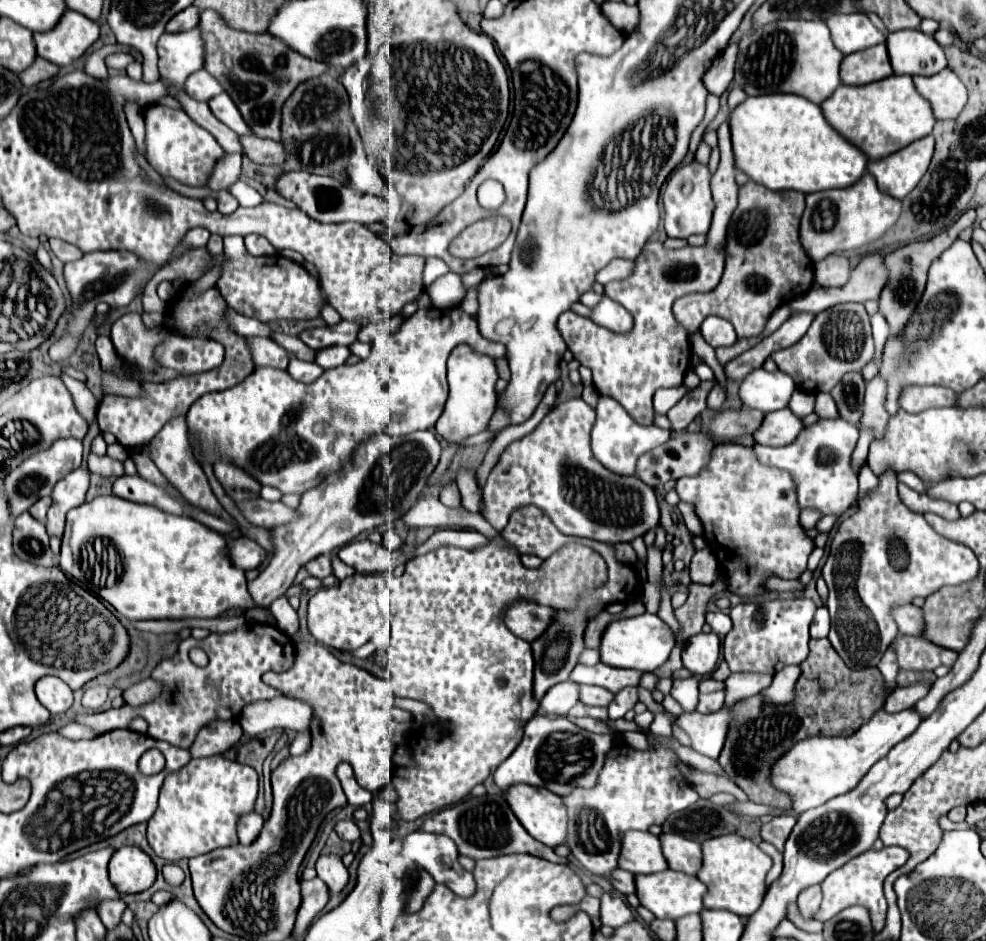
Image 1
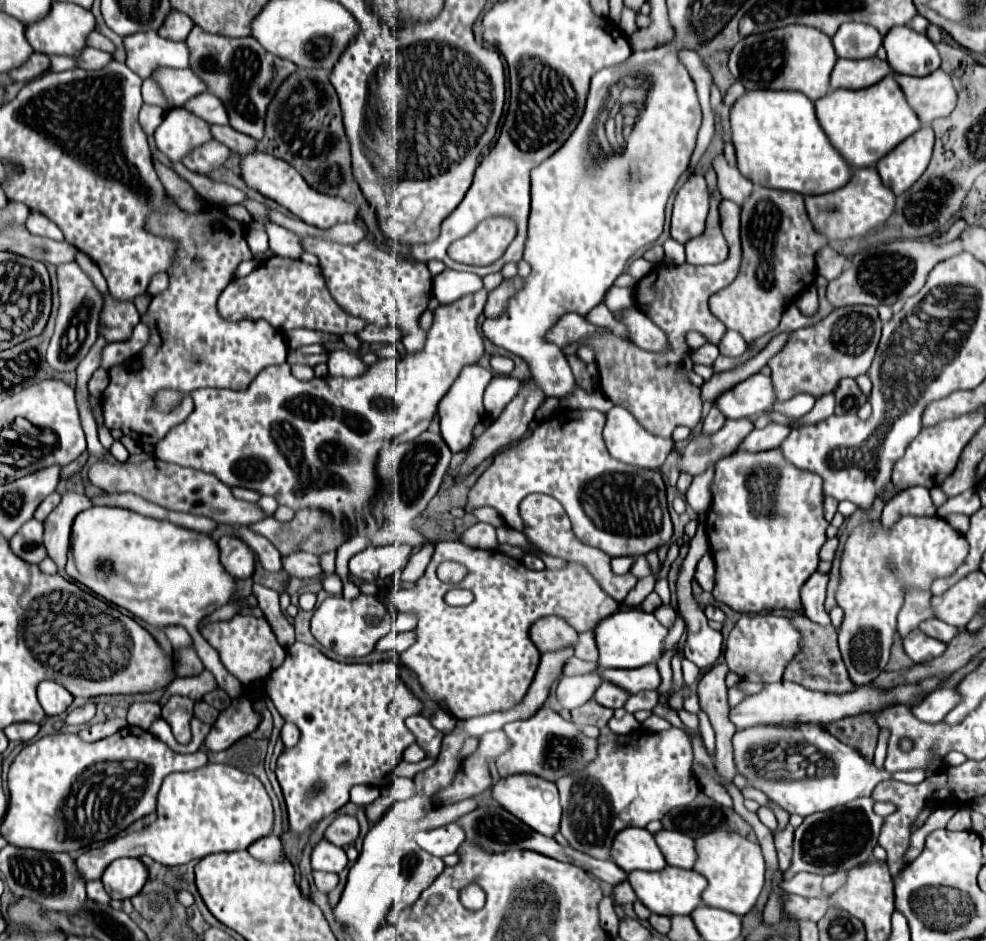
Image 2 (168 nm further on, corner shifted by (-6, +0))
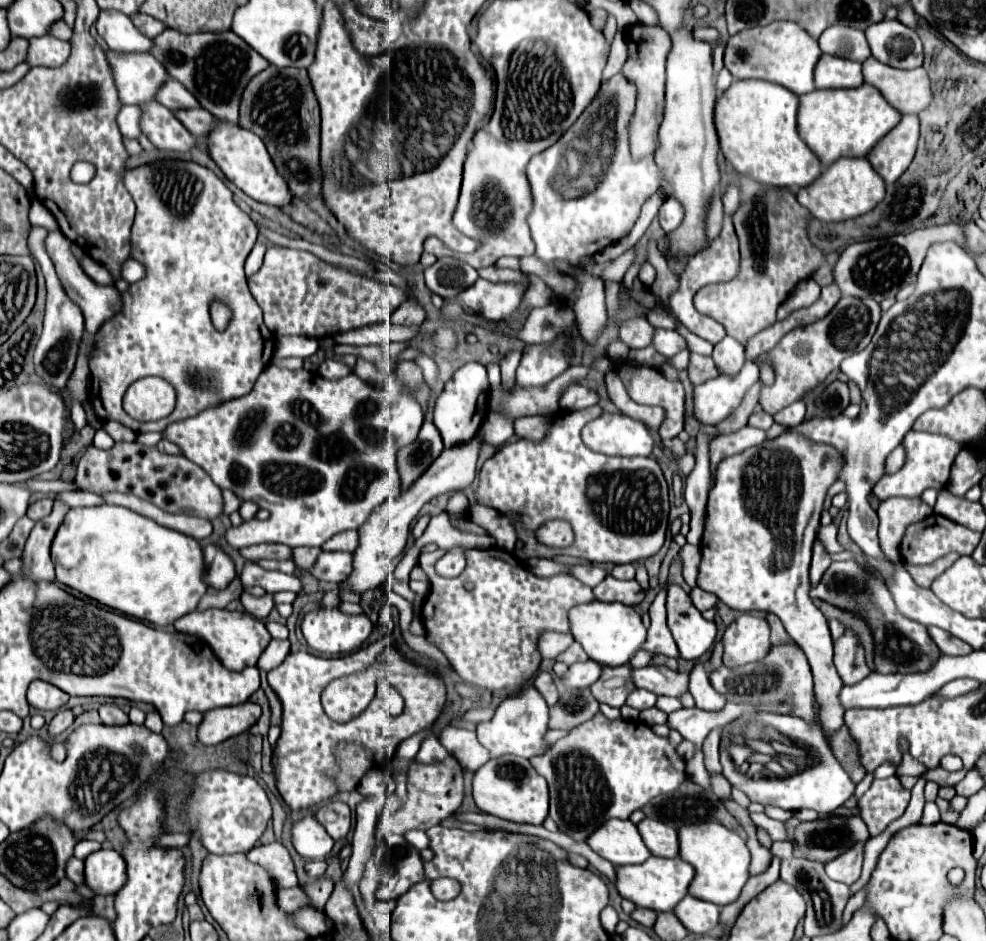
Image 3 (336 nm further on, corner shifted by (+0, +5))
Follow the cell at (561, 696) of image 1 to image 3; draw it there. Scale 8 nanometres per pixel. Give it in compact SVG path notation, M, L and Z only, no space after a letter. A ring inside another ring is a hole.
M592 660L576 662L568 668L562 682L566 688L590 688L600 678L600 672L602 672L602 666L598 662L592 662Z

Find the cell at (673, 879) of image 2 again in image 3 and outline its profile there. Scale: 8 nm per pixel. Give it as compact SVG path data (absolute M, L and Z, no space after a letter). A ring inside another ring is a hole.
M650 856L646 862L636 866L616 868L616 890L622 898L634 902L640 908L650 908L656 912L670 912L688 894L688 886L694 878L694 868L682 858L658 858Z

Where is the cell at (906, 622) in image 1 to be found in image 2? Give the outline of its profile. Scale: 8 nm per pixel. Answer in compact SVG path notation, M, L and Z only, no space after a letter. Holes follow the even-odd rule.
M932 617L932 619L922 621L922 623L918 625L918 629L920 629L920 631L924 631L926 635L934 637L934 639L944 641L944 643L948 643L948 641L956 635L956 627L952 627L952 625L944 623L944 621L940 621L940 619L934 619L934 617Z

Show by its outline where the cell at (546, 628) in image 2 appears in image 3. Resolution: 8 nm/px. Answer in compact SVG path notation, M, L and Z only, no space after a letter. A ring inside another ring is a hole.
M546 632L546 634L542 634L538 646L540 646L540 654L542 654L542 658L556 658L556 656L562 654L572 642L574 642L572 634Z

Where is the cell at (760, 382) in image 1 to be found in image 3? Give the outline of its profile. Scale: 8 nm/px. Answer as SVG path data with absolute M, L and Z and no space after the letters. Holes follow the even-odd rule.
M746 362L736 378L712 378L694 388L692 412L700 424L720 424L742 402L746 390L758 380L758 366Z

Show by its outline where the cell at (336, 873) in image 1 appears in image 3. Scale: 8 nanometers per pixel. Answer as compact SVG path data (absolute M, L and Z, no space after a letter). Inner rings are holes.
M306 814L292 826L292 844L306 860L326 860L332 852L334 840L314 814Z

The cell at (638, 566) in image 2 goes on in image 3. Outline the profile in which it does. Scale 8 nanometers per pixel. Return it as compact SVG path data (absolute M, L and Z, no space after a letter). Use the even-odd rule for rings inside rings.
M618 564L618 566L614 566L614 570L610 574L614 578L618 578L618 580L632 580L634 574L636 574L636 570L634 570L632 564Z

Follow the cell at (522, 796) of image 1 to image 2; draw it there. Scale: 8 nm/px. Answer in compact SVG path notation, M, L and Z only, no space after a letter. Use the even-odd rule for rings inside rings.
M512 775L506 779L500 779L492 787L492 797L506 807L512 815L516 815L520 821L524 821L534 831L554 837L560 831L560 819L562 819L562 805L558 787L546 779L538 779L536 775Z

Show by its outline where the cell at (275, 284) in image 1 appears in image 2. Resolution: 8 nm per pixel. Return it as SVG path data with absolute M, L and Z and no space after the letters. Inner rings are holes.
M270 257L260 263L250 275L234 279L218 299L218 311L230 321L238 319L266 319L274 329L290 331L296 327L324 331L332 335L356 333L366 325L366 321L346 315L326 289L320 267L308 265L300 259Z

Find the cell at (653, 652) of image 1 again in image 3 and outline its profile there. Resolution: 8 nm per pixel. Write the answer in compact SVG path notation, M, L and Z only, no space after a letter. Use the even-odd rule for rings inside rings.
M592 600L588 604L574 606L574 610L568 612L568 620L570 634L574 636L574 640L584 648L584 652L592 660L600 662L602 666L628 664L646 640L646 628L642 624L642 618L634 612L632 606L624 606L620 602Z

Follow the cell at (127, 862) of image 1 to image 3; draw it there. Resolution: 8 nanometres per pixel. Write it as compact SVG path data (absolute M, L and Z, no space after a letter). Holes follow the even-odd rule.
M110 848L92 852L84 860L84 882L94 894L116 894L126 882L126 862Z

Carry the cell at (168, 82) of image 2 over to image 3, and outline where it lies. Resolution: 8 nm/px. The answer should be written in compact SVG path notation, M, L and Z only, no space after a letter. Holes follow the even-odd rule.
M106 50L106 58L108 58L108 66L112 70L112 76L114 76L118 100L122 104L140 104L140 102L154 100L156 90L168 78L168 74L164 74L164 66L160 66L160 62L156 62L156 58L152 58L150 54L144 54L144 52L128 54L128 52Z

